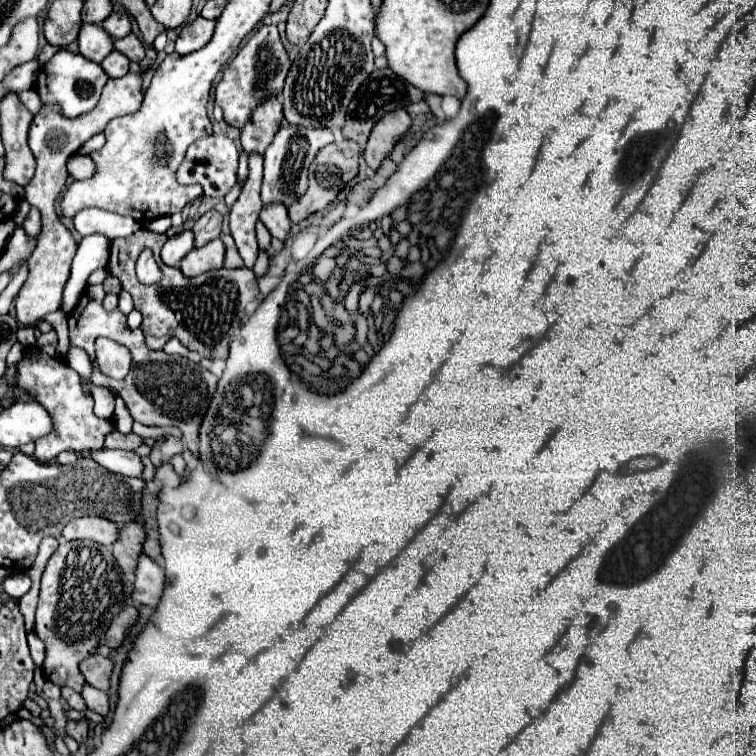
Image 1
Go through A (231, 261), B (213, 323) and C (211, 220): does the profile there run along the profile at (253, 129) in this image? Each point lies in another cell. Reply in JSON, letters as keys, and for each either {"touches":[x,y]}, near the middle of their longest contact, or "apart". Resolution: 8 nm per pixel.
{"A":"apart","B":"apart","C":"apart"}

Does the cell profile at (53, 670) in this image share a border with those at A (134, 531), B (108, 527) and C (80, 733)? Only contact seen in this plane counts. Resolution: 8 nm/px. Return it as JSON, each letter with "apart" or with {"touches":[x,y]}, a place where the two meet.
{"A":{"touches":[117,562]},"B":{"touches":[88,540]},"C":"apart"}

